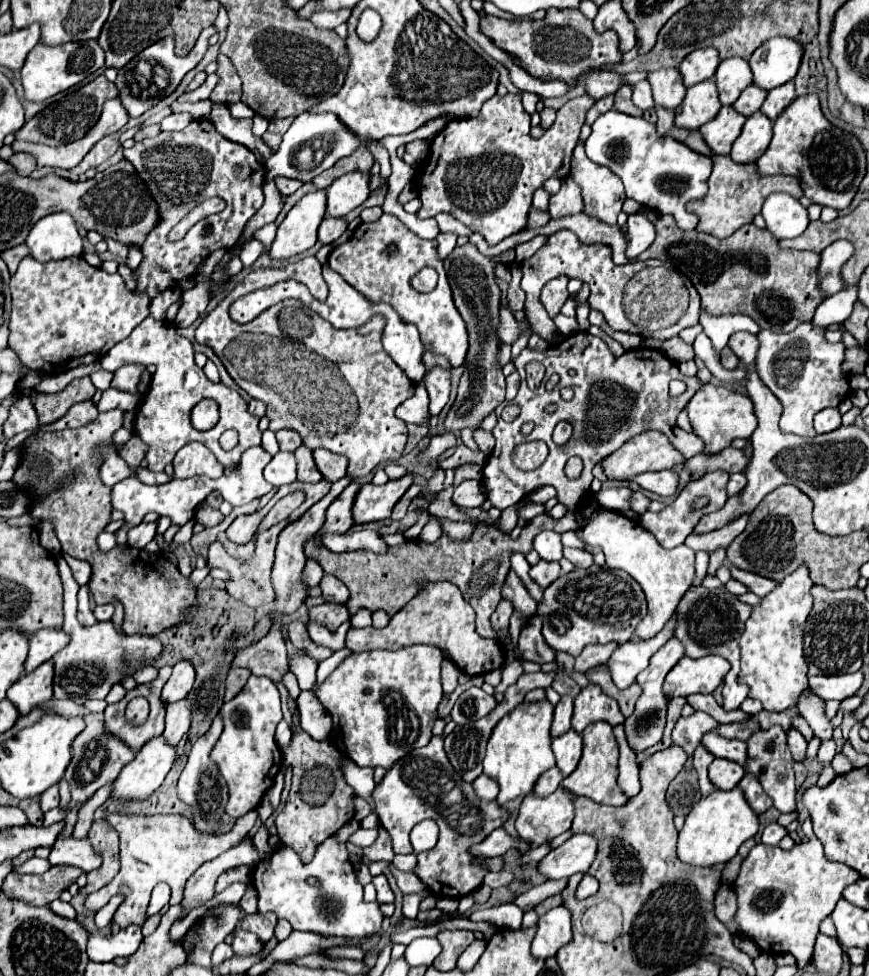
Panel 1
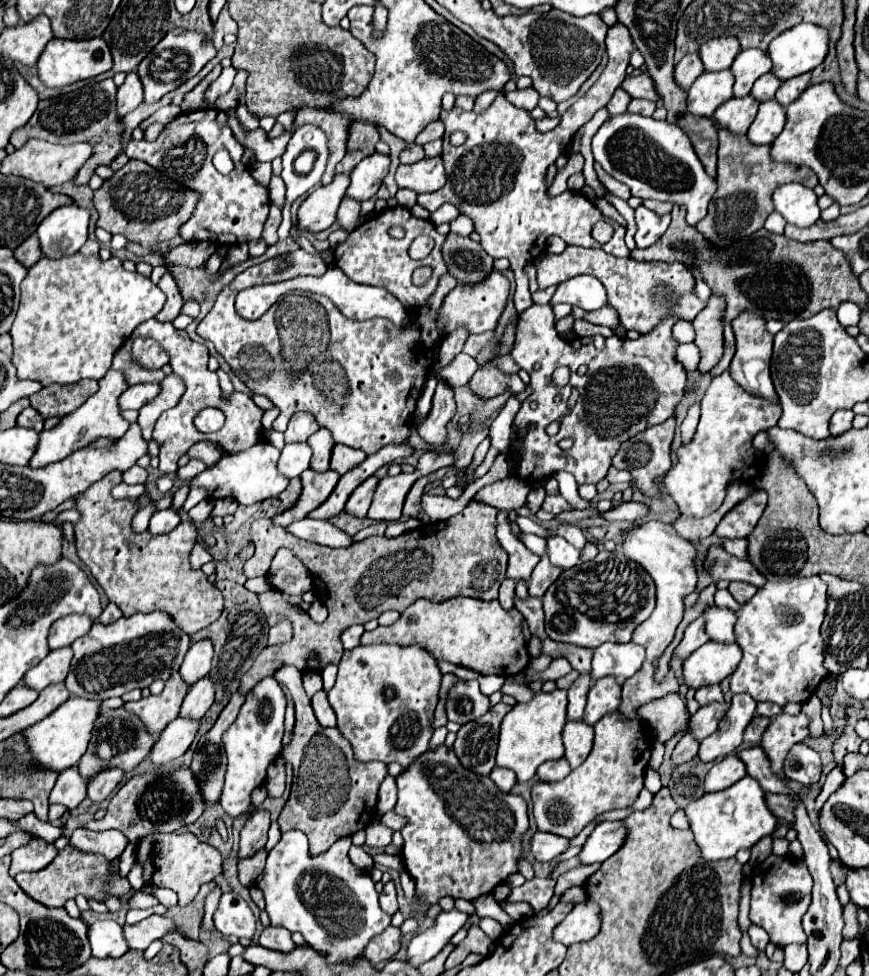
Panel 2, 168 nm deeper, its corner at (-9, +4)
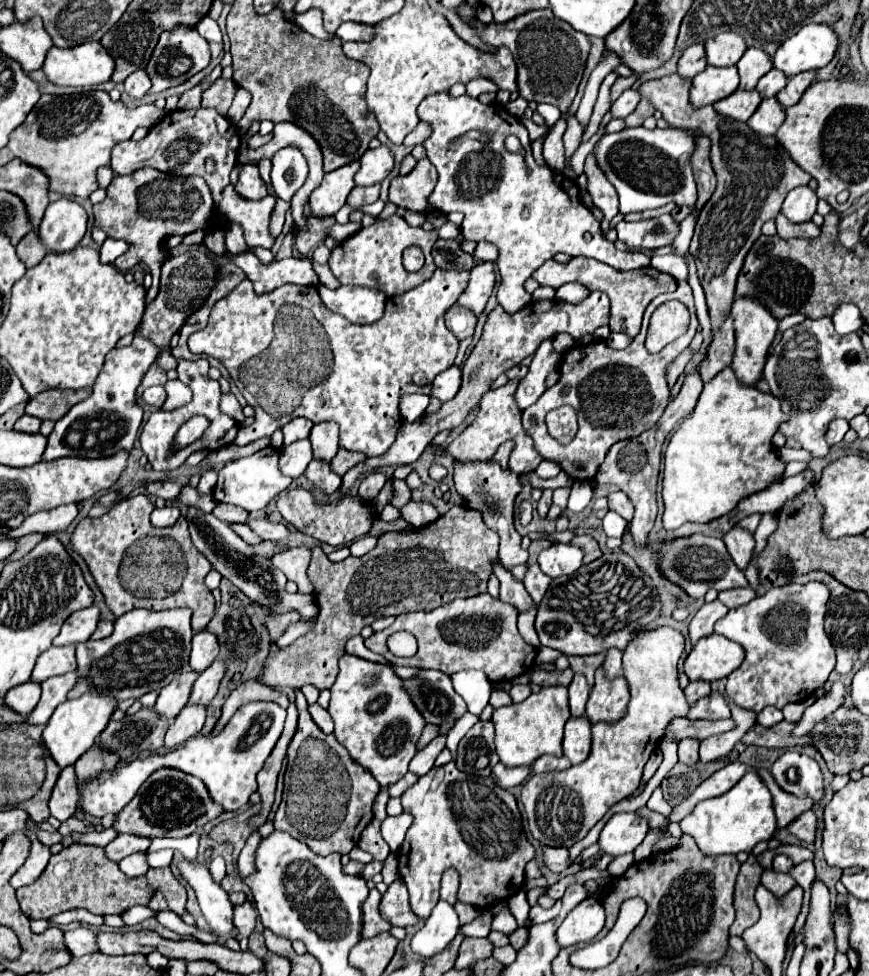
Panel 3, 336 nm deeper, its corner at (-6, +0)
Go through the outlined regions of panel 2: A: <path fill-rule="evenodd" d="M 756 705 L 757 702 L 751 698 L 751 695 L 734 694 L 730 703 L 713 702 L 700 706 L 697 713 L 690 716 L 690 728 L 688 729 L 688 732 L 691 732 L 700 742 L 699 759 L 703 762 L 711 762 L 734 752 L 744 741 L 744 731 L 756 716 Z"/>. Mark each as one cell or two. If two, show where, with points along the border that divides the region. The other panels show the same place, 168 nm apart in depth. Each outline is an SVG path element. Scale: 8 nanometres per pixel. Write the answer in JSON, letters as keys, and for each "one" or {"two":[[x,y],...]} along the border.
{"A":{"two":[[730,703],[715,730],[700,742]]}}

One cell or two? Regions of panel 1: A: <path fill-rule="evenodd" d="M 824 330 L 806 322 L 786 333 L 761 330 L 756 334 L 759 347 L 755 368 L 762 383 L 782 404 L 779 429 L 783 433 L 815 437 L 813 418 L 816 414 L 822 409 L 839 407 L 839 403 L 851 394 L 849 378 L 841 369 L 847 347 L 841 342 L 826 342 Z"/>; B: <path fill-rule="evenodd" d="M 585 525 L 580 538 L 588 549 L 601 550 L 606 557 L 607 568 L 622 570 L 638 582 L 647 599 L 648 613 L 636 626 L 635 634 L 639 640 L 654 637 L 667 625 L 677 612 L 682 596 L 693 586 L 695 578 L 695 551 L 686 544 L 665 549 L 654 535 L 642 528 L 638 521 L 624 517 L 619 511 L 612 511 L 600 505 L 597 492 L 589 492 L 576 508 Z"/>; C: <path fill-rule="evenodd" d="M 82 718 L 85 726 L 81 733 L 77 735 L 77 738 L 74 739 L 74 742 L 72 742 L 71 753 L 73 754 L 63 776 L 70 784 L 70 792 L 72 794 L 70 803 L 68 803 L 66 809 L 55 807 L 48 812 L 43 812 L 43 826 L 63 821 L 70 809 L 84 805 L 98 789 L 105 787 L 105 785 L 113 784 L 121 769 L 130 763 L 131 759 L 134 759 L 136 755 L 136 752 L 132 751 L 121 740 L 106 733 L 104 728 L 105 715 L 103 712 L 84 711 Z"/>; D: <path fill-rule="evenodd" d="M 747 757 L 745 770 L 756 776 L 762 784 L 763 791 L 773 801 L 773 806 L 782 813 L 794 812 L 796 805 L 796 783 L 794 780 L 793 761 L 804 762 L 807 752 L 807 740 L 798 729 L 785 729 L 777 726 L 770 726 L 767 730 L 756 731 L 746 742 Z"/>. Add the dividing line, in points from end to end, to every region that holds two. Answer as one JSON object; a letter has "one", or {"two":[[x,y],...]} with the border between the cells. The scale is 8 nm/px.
{"A":"one","B":"one","C":"one","D":{"two":[[787,729],[786,743],[793,760]]}}

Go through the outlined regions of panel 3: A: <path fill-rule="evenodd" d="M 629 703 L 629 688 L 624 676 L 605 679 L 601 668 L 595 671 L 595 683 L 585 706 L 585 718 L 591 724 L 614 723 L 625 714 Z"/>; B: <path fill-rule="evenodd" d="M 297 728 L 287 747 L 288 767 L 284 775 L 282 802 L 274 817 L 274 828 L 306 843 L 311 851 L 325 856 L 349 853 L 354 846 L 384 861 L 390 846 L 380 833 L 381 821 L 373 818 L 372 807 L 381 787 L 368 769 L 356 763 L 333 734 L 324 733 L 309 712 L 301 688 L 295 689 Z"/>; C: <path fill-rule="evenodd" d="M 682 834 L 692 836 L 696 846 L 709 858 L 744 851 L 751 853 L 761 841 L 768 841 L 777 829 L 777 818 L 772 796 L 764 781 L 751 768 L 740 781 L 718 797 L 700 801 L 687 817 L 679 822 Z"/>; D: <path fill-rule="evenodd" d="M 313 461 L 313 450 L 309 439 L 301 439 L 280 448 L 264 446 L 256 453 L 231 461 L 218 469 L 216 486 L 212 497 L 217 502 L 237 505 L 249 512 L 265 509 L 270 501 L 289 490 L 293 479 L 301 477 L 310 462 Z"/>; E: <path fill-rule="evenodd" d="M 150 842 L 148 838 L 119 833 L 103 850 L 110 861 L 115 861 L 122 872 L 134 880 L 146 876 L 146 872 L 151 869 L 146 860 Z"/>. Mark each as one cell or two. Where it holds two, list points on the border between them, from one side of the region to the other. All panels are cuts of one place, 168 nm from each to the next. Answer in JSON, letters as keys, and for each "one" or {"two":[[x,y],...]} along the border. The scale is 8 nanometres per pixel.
{"A":"one","B":{"two":[[373,818],[361,832],[357,845]]},"C":"one","D":{"two":[[280,450],[278,468],[292,479]]},"E":{"two":[[145,851],[132,852],[117,864]]}}

